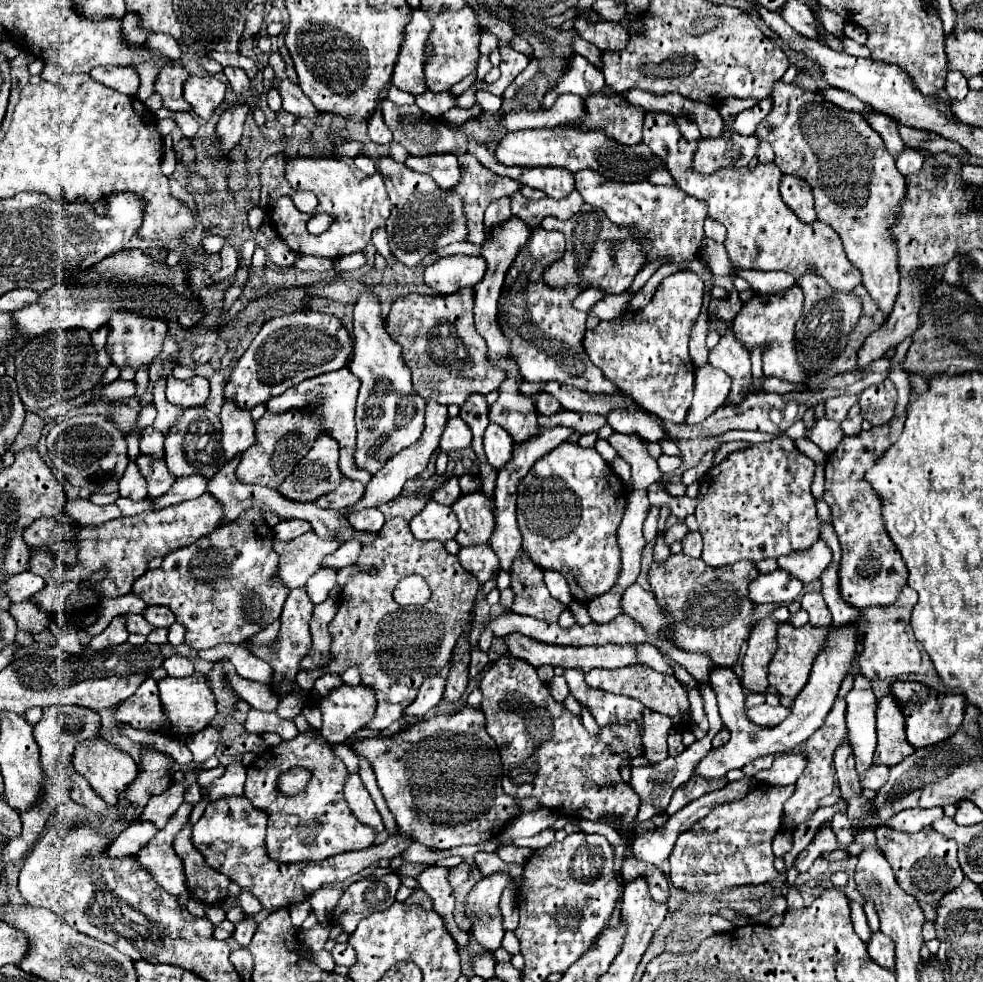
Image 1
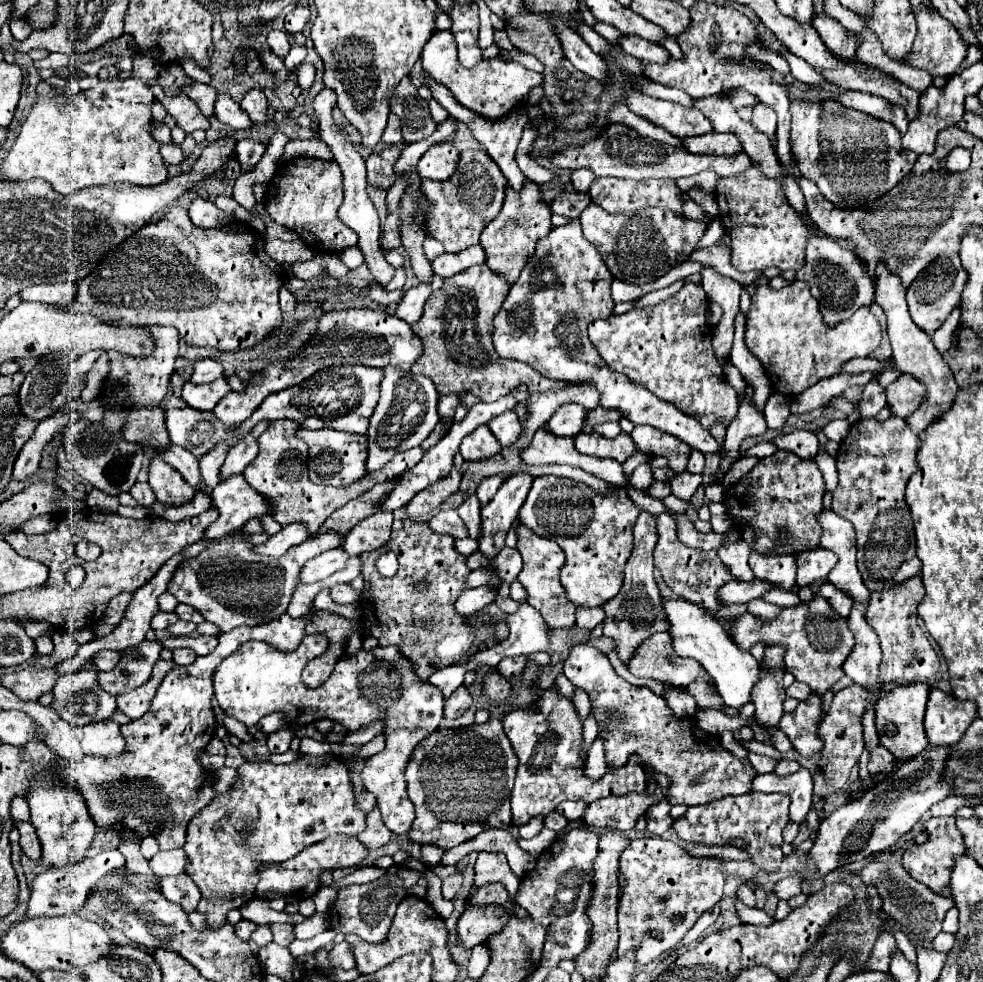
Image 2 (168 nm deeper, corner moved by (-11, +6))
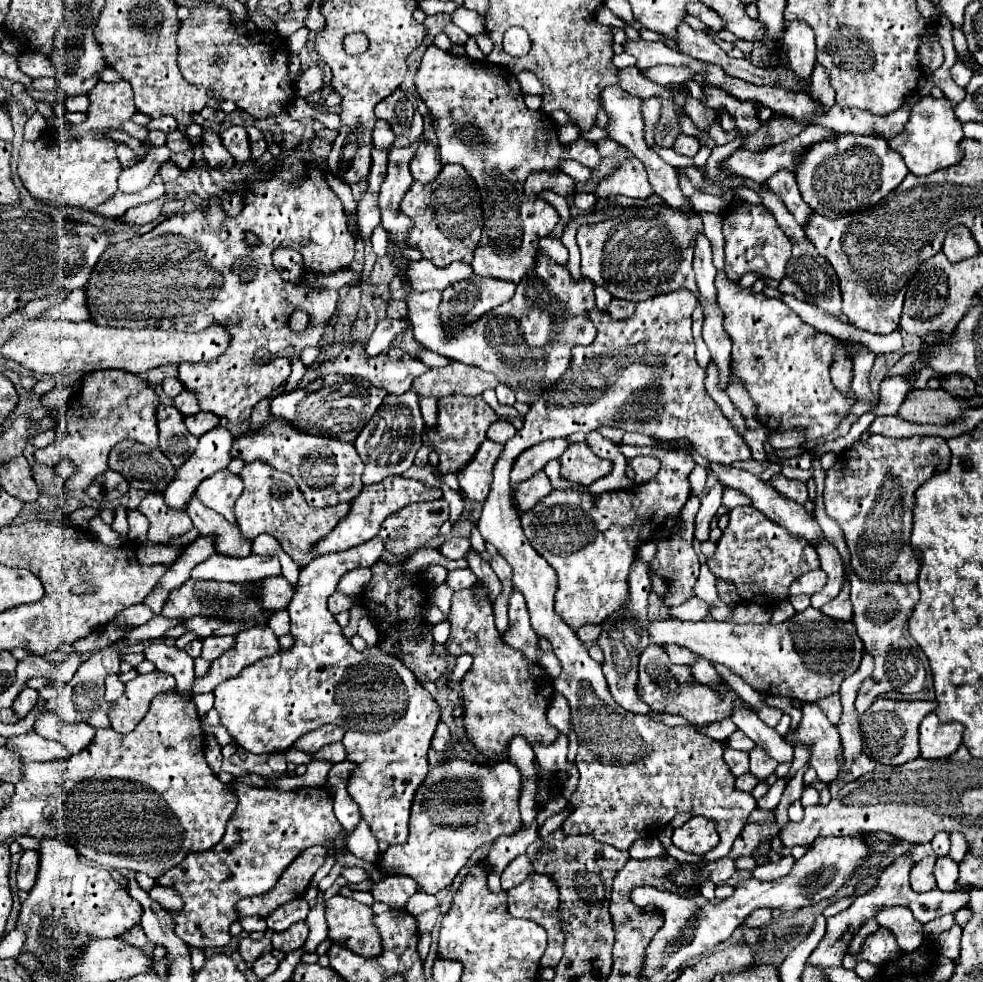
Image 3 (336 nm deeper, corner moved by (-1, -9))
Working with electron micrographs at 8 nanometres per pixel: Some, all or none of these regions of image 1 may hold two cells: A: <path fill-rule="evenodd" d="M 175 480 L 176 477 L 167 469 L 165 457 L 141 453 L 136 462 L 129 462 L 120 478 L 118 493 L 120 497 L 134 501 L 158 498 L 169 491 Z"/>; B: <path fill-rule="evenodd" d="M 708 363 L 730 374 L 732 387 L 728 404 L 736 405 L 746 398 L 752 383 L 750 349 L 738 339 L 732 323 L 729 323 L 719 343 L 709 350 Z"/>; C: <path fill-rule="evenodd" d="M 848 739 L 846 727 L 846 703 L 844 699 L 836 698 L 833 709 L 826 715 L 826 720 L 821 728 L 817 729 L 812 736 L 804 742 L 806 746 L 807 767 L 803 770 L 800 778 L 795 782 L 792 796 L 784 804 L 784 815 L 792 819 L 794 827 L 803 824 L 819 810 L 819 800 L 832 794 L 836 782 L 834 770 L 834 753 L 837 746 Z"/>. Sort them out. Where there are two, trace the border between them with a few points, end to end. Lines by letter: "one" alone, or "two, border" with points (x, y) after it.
A: two, border (136, 462), (136, 466), (145, 480), (148, 496)
B: one
C: one

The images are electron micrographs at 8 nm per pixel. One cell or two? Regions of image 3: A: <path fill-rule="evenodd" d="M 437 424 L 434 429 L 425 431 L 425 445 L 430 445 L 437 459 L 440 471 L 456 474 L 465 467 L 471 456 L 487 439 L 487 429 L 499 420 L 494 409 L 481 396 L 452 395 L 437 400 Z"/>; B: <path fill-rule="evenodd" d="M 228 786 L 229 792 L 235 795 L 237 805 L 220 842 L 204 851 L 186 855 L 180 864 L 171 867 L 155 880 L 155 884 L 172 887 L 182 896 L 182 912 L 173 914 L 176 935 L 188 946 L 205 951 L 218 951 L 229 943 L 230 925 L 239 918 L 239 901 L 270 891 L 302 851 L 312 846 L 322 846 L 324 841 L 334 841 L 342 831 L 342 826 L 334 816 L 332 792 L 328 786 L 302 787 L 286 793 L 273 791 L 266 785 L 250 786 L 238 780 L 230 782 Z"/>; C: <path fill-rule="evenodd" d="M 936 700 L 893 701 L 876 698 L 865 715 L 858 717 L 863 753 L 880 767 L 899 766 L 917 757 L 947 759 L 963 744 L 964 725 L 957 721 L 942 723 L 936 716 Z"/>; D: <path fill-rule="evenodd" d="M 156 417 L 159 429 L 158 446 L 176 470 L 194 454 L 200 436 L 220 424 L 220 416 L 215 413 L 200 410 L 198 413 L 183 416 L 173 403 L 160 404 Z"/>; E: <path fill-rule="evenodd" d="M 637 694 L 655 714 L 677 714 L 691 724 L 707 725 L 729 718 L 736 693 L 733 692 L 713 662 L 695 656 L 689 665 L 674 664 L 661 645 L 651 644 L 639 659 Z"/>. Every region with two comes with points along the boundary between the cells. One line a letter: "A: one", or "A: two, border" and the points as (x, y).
A: one
B: one
C: two, border (934, 712), (930, 712), (918, 726), (918, 747), (921, 755)
D: two, border (183, 416), (183, 425), (198, 438)
E: two, border (688, 665), (690, 675), (697, 682), (708, 686), (721, 697), (732, 692)

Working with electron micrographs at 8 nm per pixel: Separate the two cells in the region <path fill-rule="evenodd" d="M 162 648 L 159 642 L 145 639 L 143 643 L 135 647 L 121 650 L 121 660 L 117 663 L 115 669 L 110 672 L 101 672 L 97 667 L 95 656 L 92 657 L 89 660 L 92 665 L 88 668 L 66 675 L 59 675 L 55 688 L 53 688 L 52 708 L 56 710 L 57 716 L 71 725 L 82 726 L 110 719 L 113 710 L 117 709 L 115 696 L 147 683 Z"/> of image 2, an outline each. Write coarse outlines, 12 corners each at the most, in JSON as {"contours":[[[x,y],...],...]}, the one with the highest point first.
{"contours":[[[145,639],[97,681],[114,696],[150,678],[162,648]],[[92,665],[59,675],[51,706],[71,725],[110,719],[117,709]]]}

